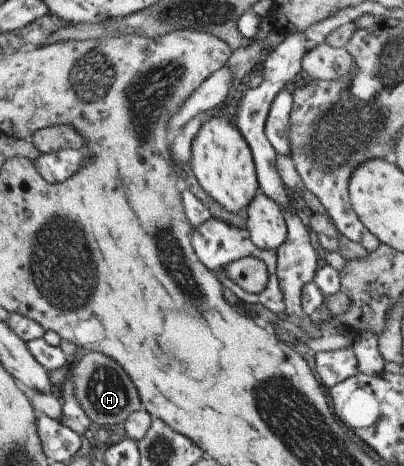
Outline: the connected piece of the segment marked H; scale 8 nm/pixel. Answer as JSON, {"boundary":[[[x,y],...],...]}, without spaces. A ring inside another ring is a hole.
{"boundary":[[[100,351],[86,353],[75,369],[70,370],[74,383],[74,397],[88,415],[88,419],[104,428],[125,423],[134,411],[143,409],[138,391],[126,371],[108,355]]]}

